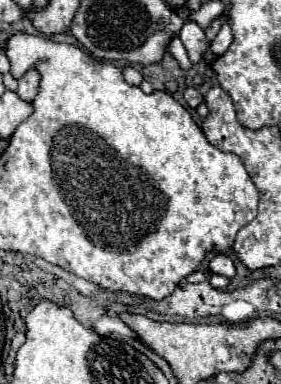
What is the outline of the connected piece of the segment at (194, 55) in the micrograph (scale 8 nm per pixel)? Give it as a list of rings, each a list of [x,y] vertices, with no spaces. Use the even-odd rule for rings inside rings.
[[[186,23],[184,27],[182,27],[182,43],[184,43],[184,47],[186,47],[186,51],[188,51],[188,57],[190,57],[190,61],[196,65],[196,63],[200,63],[200,59],[202,59],[202,55],[204,55],[204,51],[208,49],[208,43],[206,43],[206,37],[204,37],[204,31],[196,25],[196,23]]]

